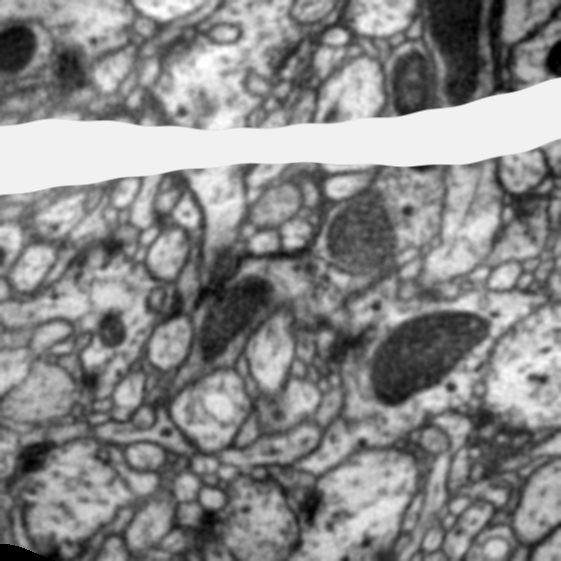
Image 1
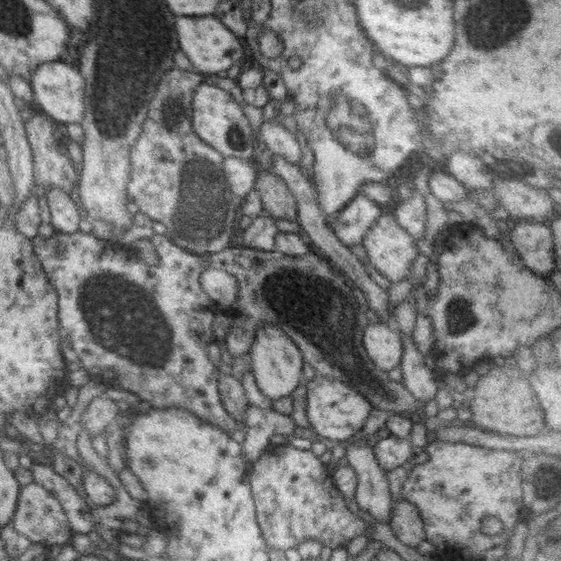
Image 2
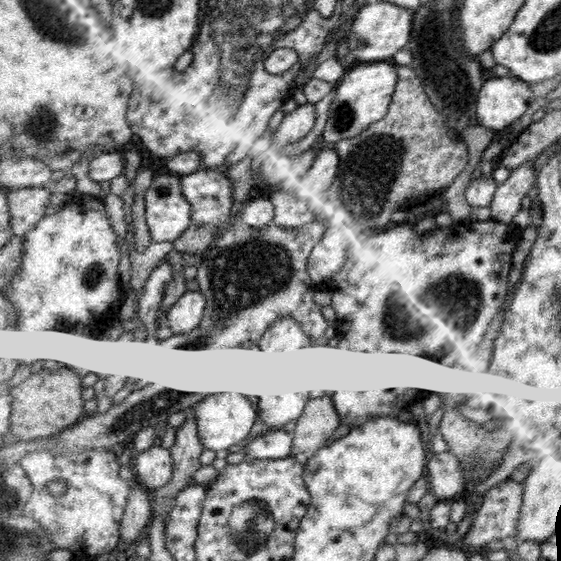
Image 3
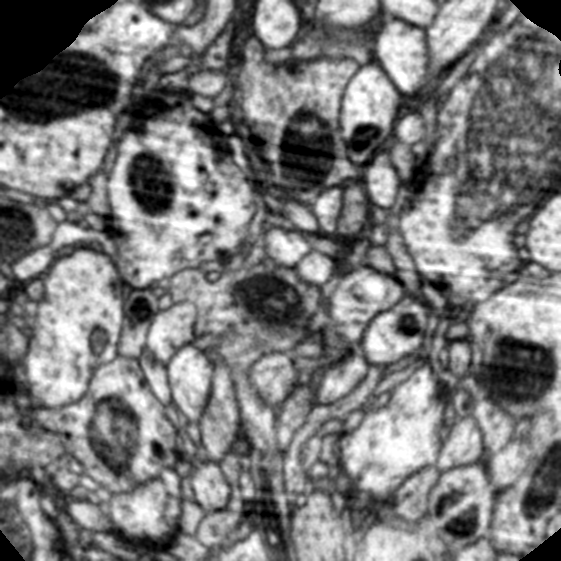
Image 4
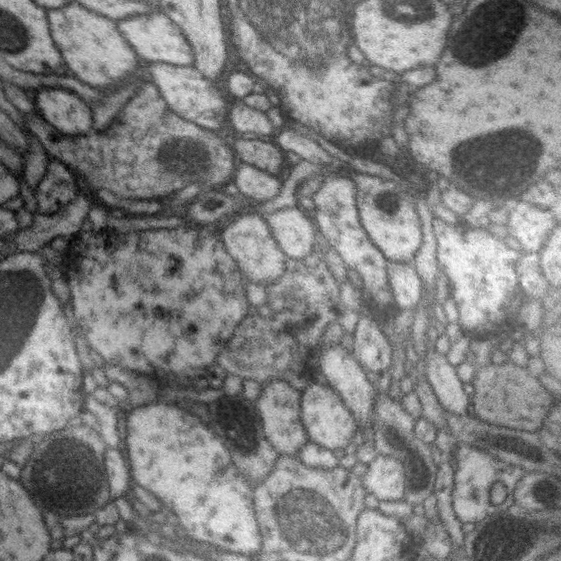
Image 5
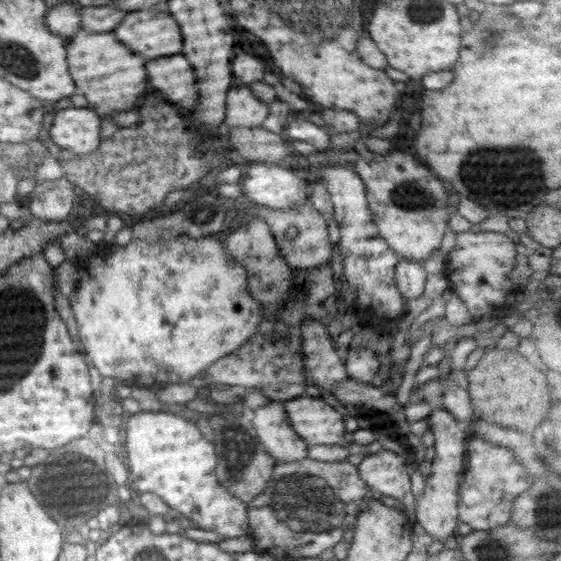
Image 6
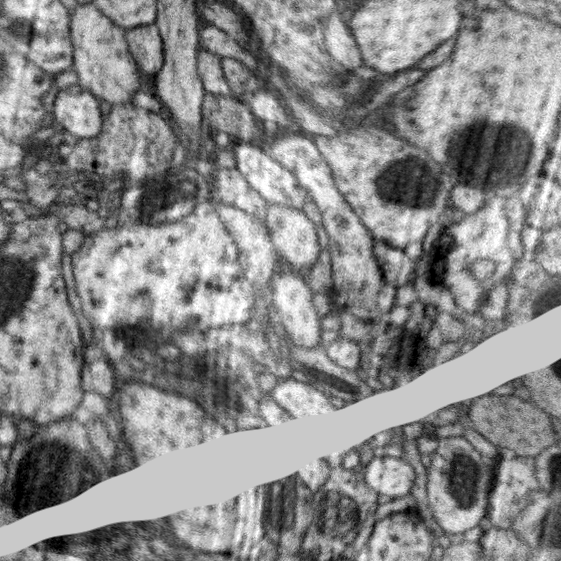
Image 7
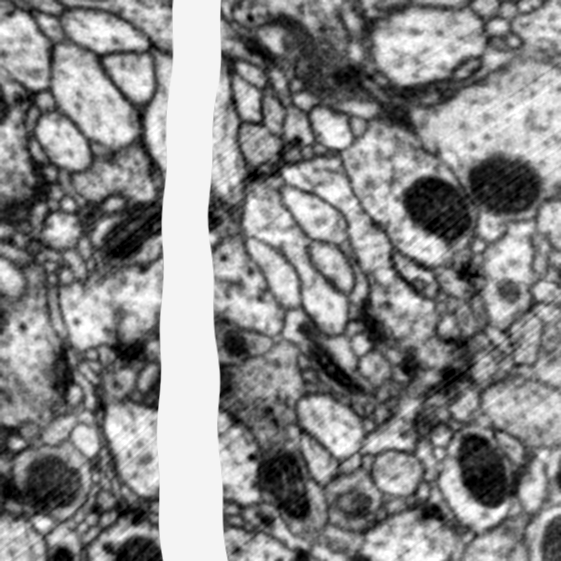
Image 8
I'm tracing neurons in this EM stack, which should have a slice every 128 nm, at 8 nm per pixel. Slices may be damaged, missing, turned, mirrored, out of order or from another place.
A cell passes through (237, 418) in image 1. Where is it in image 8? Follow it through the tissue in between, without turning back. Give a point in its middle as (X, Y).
(333, 425)

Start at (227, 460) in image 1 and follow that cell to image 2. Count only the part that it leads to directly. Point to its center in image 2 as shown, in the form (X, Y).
(260, 425)

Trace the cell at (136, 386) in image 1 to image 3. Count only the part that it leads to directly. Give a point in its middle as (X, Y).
(154, 291)

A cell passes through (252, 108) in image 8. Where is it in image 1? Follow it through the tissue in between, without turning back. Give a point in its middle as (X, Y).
(268, 170)

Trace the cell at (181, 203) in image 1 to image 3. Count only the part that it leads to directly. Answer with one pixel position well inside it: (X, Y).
(209, 192)

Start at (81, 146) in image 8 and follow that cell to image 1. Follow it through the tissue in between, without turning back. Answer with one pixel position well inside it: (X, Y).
(522, 168)

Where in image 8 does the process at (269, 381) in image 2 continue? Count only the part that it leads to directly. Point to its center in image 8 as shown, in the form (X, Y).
(320, 467)

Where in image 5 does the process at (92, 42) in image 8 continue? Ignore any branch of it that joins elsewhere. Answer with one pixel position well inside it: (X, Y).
(153, 37)

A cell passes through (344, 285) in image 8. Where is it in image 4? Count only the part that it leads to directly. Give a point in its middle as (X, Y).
(313, 270)

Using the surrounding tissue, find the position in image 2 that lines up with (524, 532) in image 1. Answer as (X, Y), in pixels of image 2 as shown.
(1, 499)

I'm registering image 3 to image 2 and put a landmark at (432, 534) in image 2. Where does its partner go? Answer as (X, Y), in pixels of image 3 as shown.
(108, 544)

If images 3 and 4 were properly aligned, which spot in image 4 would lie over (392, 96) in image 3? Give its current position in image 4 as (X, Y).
(351, 95)

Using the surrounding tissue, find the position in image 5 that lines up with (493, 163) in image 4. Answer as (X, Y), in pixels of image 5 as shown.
(299, 42)

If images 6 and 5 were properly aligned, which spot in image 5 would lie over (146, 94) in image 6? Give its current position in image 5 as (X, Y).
(143, 93)

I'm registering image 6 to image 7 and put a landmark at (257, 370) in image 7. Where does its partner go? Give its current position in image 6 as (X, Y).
(263, 390)

